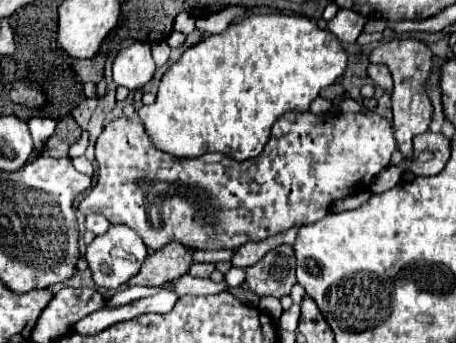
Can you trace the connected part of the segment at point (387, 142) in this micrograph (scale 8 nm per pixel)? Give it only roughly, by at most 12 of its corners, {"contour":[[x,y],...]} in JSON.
{"contour":[[287,112],[253,160],[97,138],[79,210],[149,250],[313,224],[389,166],[377,112]]}

